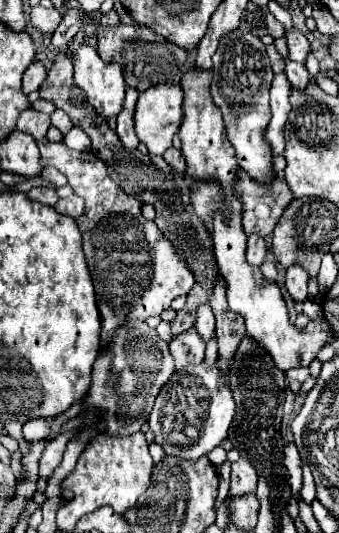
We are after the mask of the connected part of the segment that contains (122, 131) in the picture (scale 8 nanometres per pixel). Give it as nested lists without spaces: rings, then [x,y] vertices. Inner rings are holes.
[[[129,87],[127,95],[125,95],[125,105],[121,109],[121,113],[117,115],[117,135],[123,141],[123,145],[127,149],[135,149],[139,145],[139,137],[135,133],[135,125],[133,125],[133,115],[135,115],[135,103],[139,97],[139,89]]]

